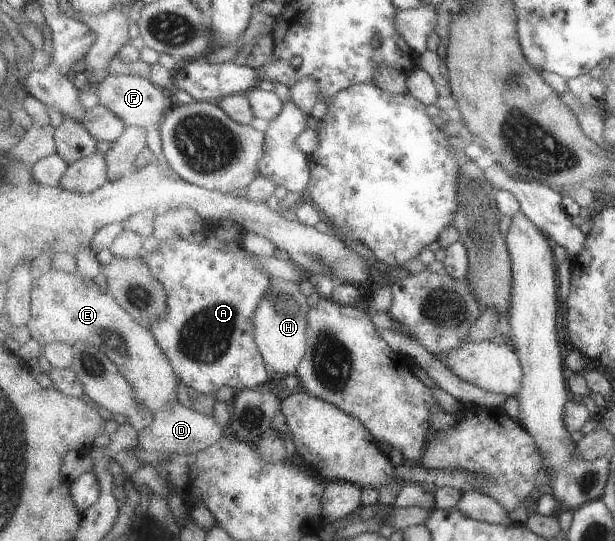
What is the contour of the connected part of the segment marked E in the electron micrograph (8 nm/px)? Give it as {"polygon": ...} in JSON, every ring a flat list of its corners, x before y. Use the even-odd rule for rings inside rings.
{"polygon":[[49,269,33,281,31,292,31,317,27,324,31,338,36,340,41,347,53,342,61,342,74,346,76,343,85,342,105,355,117,364,137,389,137,399,142,403,142,408,152,410,154,413,165,408,171,400,176,400,176,387,182,385,173,363,170,363,165,351,157,344,153,331,138,323,133,316,108,292,94,283,93,279,84,278,75,269,72,272]]}

